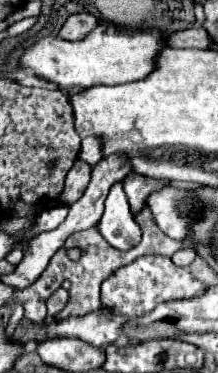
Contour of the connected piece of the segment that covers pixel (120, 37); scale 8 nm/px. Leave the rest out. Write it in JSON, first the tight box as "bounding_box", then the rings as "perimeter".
{"bounding_box":[19,22,165,92],"perimeter":[[[109,22],[97,24],[83,40],[69,42],[61,38],[41,38],[23,50],[19,60],[21,70],[31,70],[45,82],[53,82],[67,92],[73,86],[91,88],[97,84],[123,84],[145,78],[153,70],[155,54],[165,46],[163,34],[145,34],[139,30],[117,28]]]}

